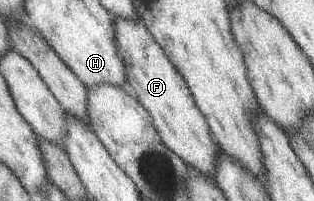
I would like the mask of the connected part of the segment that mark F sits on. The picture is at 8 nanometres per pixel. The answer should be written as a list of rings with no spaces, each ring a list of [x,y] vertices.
[[[139,18],[115,19],[114,34],[116,49],[126,67],[127,87],[150,113],[163,143],[189,167],[199,170],[214,181],[219,147],[212,139],[207,120],[197,107],[183,76],[173,67],[163,48]]]

